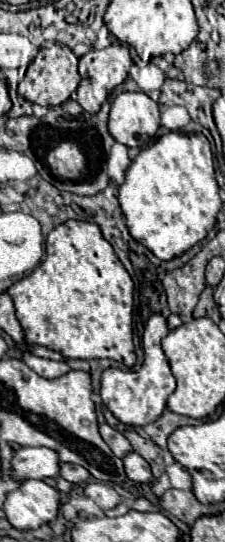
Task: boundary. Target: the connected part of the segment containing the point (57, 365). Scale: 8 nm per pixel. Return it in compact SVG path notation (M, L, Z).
M25 354L23 362L43 378L59 378L59 376L63 376L71 370L67 362L45 360L45 358L39 358L39 356L33 356L33 354Z

